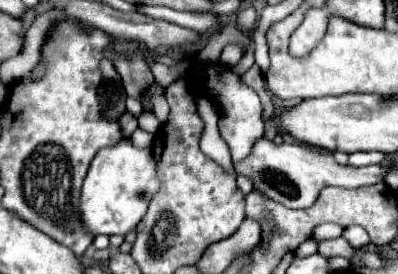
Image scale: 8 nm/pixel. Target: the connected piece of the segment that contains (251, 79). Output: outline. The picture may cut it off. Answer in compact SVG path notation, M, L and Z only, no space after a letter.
M254 64L246 74L242 74L242 80L244 80L248 86L252 86L252 88L258 92L258 96L262 98L262 104L264 104L264 120L268 120L268 118L272 116L274 108L272 108L270 92L268 92L266 86L264 86L264 74L262 74L260 66Z

